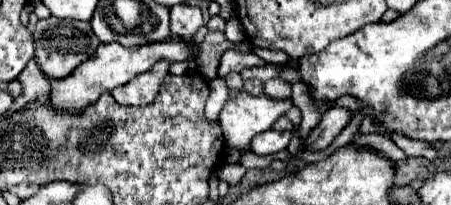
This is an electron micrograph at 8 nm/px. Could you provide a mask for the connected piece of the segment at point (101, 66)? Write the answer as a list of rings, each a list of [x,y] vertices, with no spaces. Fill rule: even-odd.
[[[166,40],[164,44],[144,44],[136,48],[124,48],[122,44],[116,42],[100,44],[96,54],[84,64],[80,64],[80,68],[72,72],[72,76],[50,82],[46,106],[56,112],[82,112],[86,106],[94,104],[100,98],[100,94],[112,92],[116,86],[122,86],[128,80],[132,80],[132,76],[146,72],[148,68],[152,68],[152,64],[156,64],[156,60],[166,58],[170,62],[182,62],[186,58],[194,58],[196,52],[198,48],[192,48],[190,42],[174,42],[174,40]]]

